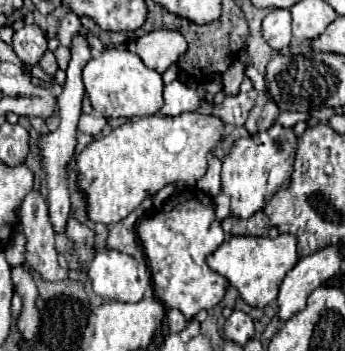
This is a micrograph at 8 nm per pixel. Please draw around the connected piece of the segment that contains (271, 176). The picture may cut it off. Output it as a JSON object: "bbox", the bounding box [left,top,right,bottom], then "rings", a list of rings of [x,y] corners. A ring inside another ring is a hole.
{"bbox":[222,124,298,218],"rings":[[[272,124],[270,130],[246,136],[246,138],[238,138],[230,152],[224,158],[222,164],[222,192],[226,196],[230,196],[232,200],[232,214],[238,218],[250,218],[254,212],[262,210],[264,204],[272,198],[272,194],[276,194],[280,188],[286,188],[290,184],[290,174],[294,170],[294,154],[298,148],[298,138],[294,134],[292,128],[284,128],[282,124]]]}

